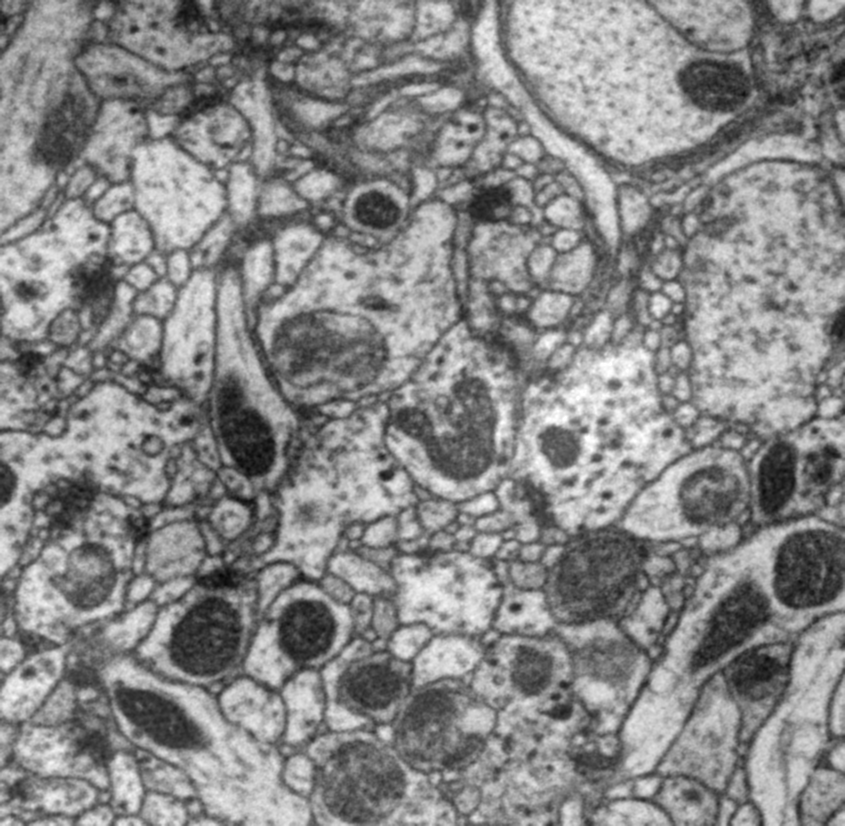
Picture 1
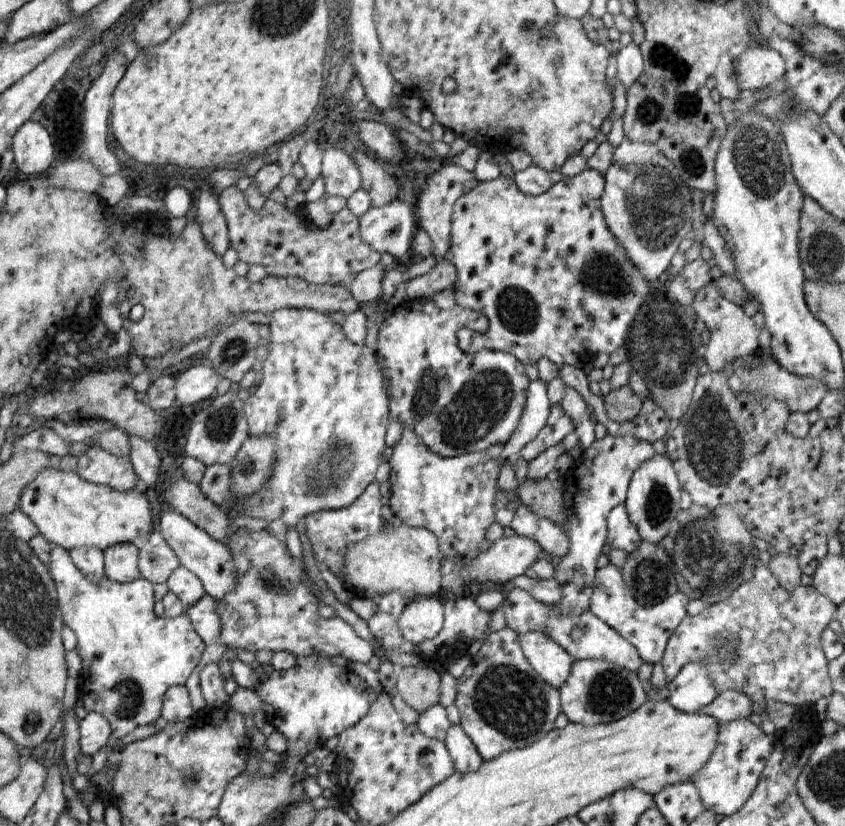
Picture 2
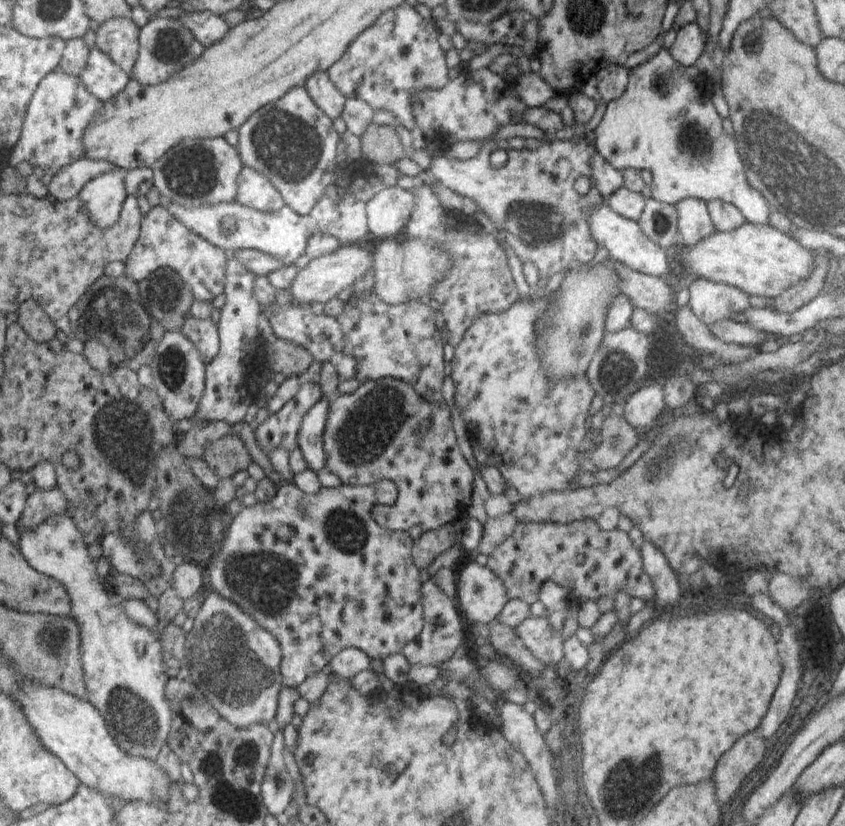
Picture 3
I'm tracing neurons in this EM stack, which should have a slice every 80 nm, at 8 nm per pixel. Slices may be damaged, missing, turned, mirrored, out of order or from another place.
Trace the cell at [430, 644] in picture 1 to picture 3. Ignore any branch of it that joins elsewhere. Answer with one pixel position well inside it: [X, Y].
[179, 376]

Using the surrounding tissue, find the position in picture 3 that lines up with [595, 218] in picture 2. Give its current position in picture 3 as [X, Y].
[286, 635]

